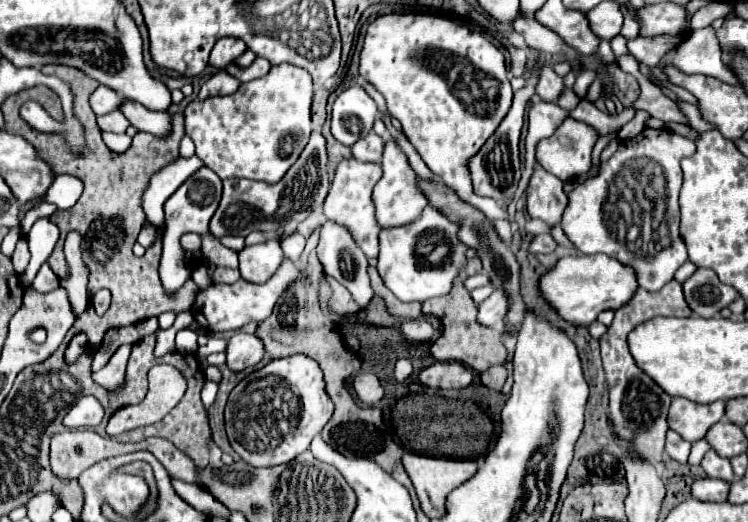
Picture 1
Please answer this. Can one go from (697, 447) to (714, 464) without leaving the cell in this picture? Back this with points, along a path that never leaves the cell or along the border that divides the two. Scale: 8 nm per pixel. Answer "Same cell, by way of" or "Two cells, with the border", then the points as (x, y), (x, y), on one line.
Two cells, with the border (700, 467), (701, 462), (705, 457), (705, 454), (707, 454), (707, 452), (709, 452), (709, 450), (712, 449)

